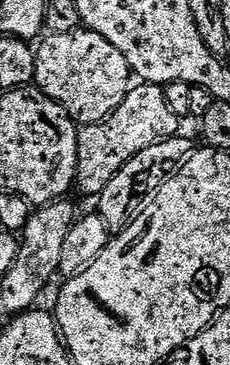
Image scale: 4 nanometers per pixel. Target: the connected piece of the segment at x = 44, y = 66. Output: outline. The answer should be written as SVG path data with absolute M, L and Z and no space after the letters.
M78 28L66 34L49 34L41 44L41 47L39 45L36 47L37 59L33 65L36 89L44 97L58 102L74 122L81 126L102 122L104 118L111 116L111 112L115 112L115 108L119 108L119 104L123 104L123 100L129 95L131 71L127 60L110 42L103 40L95 31Z

